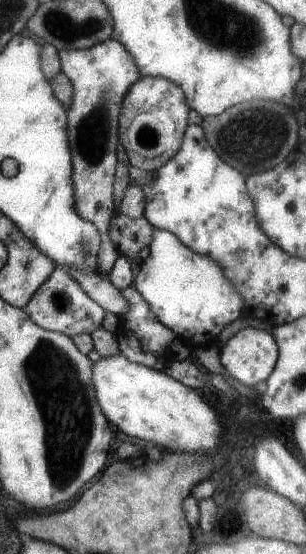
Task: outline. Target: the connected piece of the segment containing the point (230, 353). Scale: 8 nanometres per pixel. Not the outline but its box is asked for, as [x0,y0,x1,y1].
[220,327,279,388]

